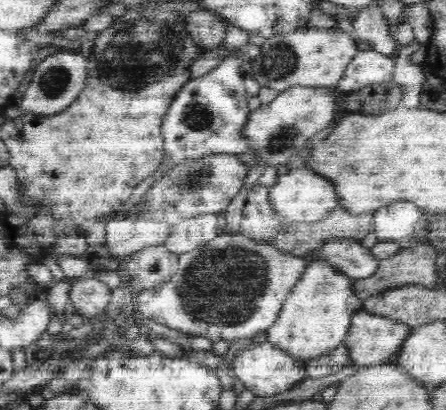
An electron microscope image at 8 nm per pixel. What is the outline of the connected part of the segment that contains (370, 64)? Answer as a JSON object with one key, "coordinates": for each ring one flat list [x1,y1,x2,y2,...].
{"coordinates":[[373,49,357,50,338,80,338,88,348,94,365,86,394,78,394,57]]}

